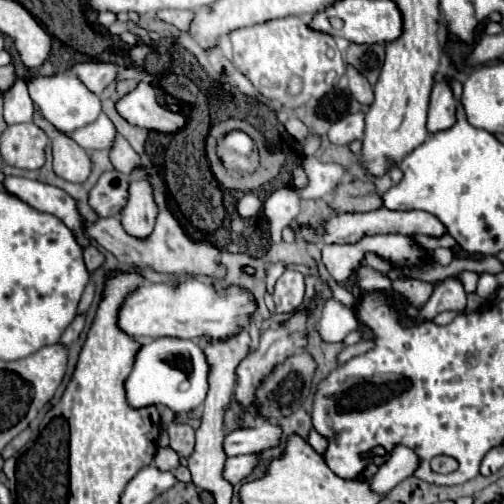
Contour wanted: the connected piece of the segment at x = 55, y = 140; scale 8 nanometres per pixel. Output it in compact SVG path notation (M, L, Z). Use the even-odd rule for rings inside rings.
M35 111L35 115L33 115L33 123L47 133L47 137L53 145L55 173L67 181L83 183L91 173L91 161L89 161L87 151L81 149L71 137L57 131L39 111Z

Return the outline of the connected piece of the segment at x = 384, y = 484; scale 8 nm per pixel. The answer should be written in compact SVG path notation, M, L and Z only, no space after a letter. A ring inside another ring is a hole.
M397 445L389 455L389 461L381 465L377 475L371 479L371 489L375 493L387 493L389 489L393 489L393 485L399 485L401 481L411 477L417 471L417 465L417 455L409 447Z

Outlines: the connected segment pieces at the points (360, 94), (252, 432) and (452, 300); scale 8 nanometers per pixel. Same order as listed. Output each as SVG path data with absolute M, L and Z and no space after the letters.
M347 67L347 77L349 77L349 91L351 95L361 103L361 105L371 105L373 103L373 89L365 77L361 77L353 67Z
M259 423L253 429L235 429L225 435L223 449L225 453L231 455L243 455L243 453L257 453L265 447L277 445L281 437L281 429L273 423Z
M447 277L443 283L439 283L431 295L431 299L425 303L425 307L419 313L419 321L429 321L441 311L463 311L467 303L467 293L463 289L463 283L459 277Z

